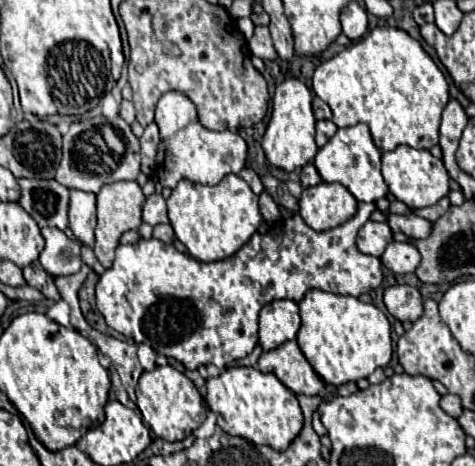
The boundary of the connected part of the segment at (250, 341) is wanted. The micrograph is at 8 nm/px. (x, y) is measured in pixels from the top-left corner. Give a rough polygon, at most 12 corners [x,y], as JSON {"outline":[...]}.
{"outline":[[374,210],[314,232],[296,214],[234,256],[156,238],[96,284],[110,328],[188,370],[258,344],[258,314],[312,288],[360,296]]}

